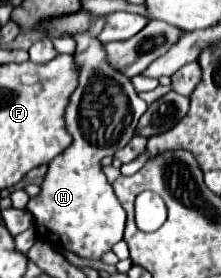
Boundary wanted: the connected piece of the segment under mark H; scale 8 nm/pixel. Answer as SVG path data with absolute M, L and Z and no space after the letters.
M96 16L88 30L72 36L76 40L74 62L78 66L78 88L70 96L64 112L72 144L50 160L38 196L30 198L26 206L36 220L38 240L60 244L64 250L96 260L122 240L126 224L126 212L108 184L100 160L128 144L136 132L138 118L146 112L146 102L138 96L132 82L106 60L104 44L98 40L102 28L104 16Z

